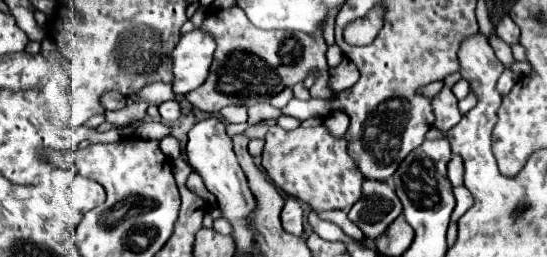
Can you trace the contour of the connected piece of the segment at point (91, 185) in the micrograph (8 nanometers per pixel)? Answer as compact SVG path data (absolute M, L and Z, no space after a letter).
M75 174L73 182L71 182L71 188L75 188L75 206L81 212L89 212L91 208L105 202L103 186L93 182L93 180L87 180L87 178L79 176L79 174Z

